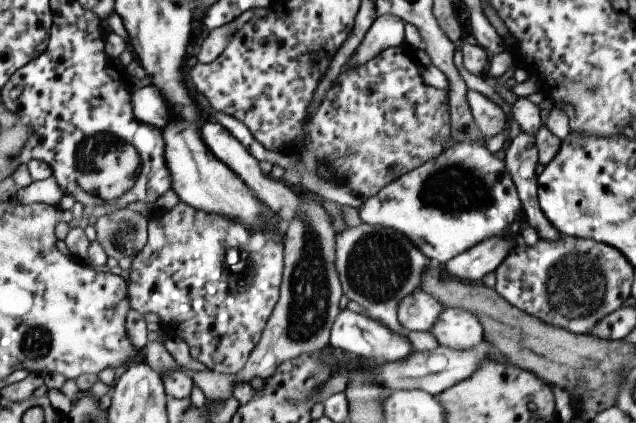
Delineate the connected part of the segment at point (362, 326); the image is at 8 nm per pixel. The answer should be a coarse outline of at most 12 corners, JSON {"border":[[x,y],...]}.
{"border":[[338,310],[328,344],[385,363],[414,351],[406,336]]}

